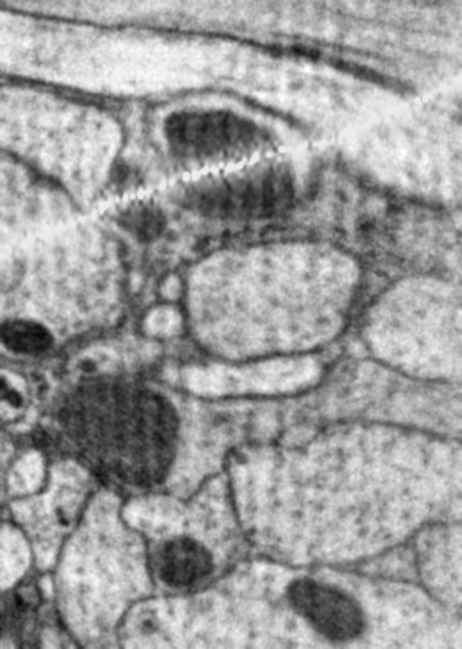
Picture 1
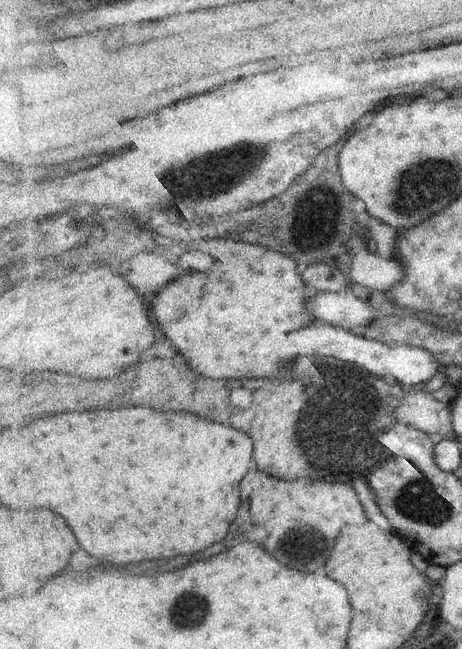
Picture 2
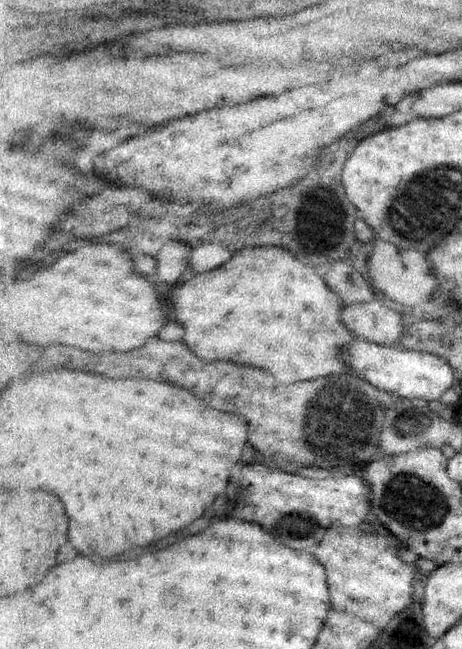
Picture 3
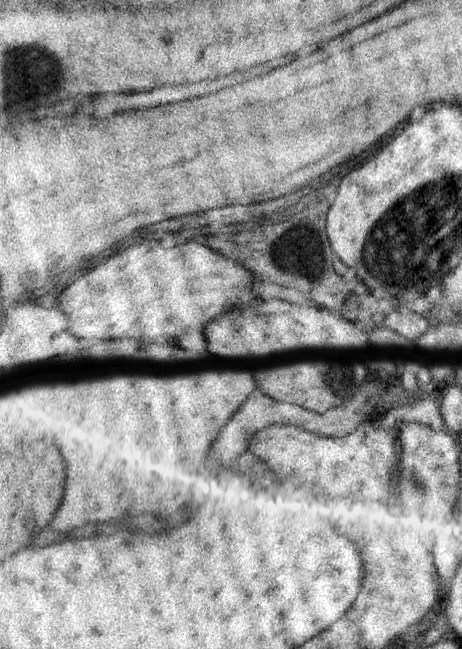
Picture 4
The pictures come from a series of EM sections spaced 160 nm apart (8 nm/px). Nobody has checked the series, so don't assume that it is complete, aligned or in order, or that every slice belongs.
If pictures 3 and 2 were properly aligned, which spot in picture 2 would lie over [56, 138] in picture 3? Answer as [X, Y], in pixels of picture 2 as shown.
[74, 149]

